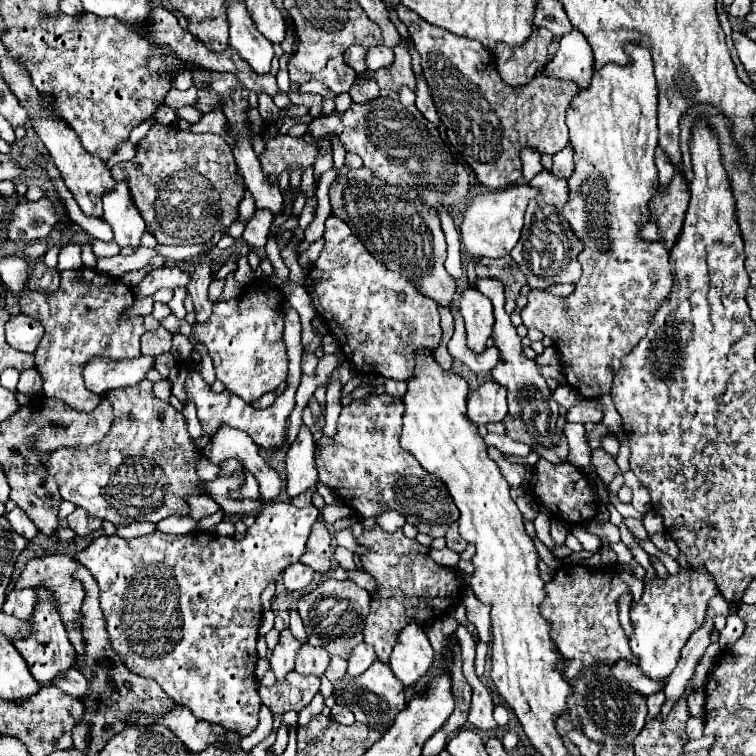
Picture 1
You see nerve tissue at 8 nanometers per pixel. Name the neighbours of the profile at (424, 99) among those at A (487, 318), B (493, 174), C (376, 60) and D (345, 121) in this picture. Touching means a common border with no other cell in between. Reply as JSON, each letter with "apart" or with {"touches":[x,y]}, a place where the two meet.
{"A":"apart","B":{"touches":[431,97]},"C":"apart","D":{"touches":[425,116]}}

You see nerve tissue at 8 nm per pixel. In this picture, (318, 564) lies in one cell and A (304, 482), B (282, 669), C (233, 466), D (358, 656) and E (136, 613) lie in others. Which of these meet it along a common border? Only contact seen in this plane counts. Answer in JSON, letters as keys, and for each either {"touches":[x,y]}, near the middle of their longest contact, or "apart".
{"A":"apart","B":"apart","C":"apart","D":"apart","E":{"touches":[307,539]}}

